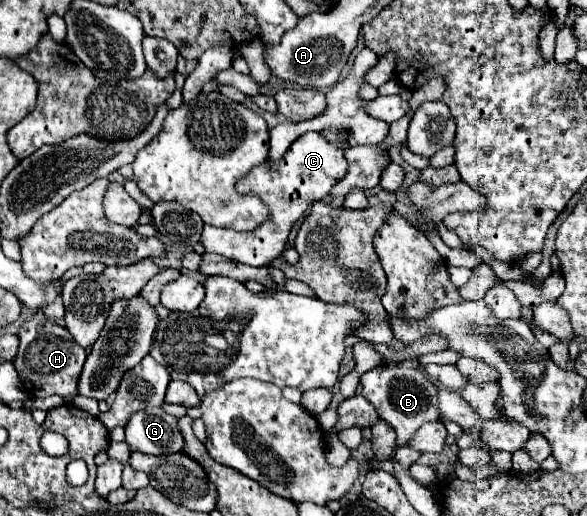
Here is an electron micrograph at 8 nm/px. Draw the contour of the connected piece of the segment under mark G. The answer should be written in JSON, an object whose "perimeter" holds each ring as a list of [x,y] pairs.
{"perimeter":[[[162,407],[136,411],[124,427],[130,451],[148,455],[170,455],[184,449],[184,437],[178,419],[168,415]]]}

